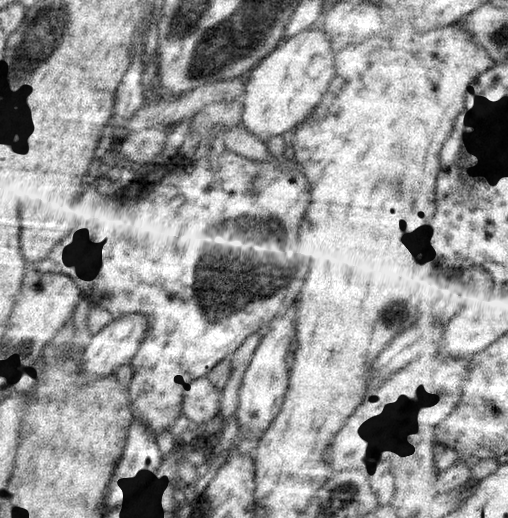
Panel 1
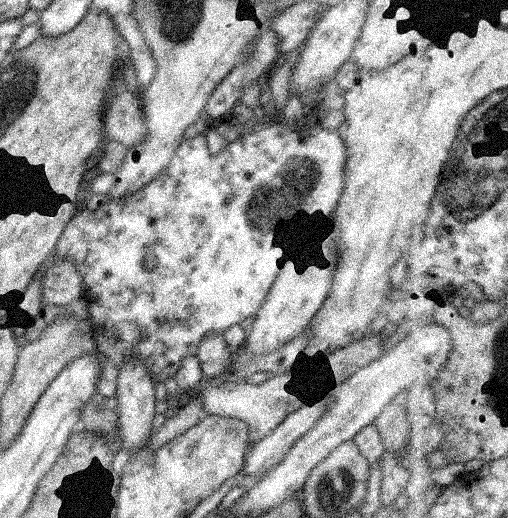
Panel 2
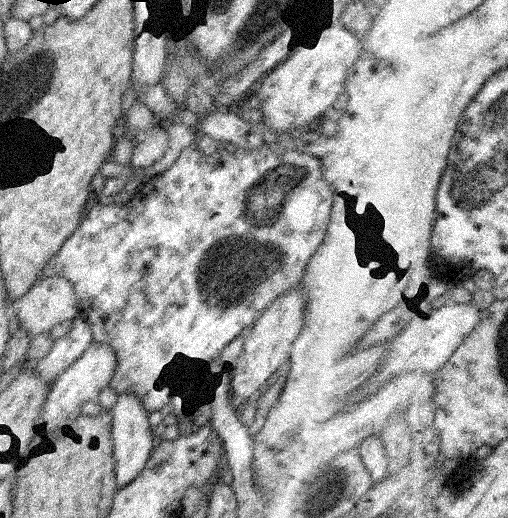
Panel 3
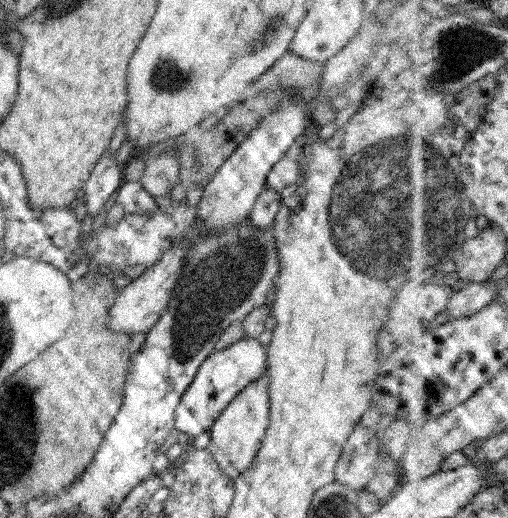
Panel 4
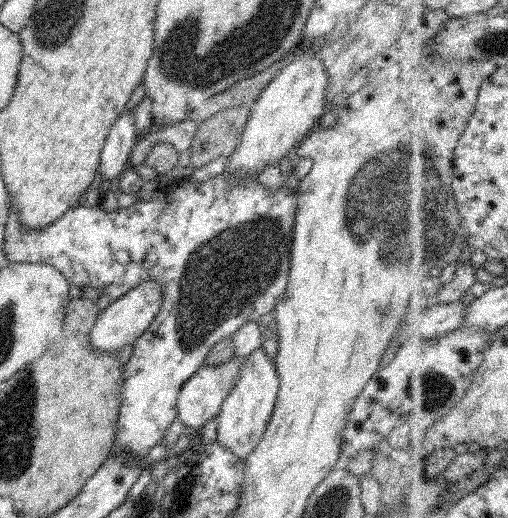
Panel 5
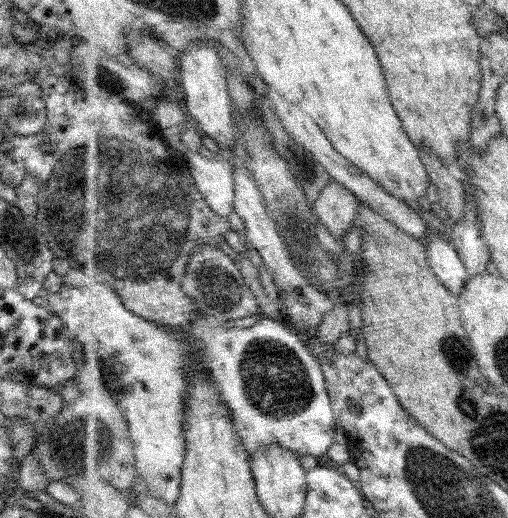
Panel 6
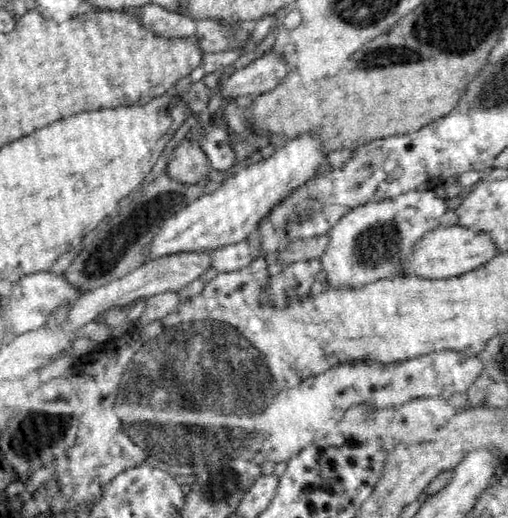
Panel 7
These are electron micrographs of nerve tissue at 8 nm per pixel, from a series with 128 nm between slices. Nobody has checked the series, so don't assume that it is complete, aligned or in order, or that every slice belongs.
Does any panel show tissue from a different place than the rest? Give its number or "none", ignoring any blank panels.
none

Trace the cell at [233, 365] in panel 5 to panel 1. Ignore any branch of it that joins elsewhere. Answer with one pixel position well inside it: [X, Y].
[201, 400]

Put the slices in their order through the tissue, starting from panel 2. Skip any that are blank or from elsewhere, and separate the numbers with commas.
2, 3, 1, 5, 4, 7, 6

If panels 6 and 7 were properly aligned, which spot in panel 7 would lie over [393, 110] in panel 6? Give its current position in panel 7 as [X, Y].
[115, 108]

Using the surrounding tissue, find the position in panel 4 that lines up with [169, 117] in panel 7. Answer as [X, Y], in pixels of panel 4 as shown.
[119, 165]

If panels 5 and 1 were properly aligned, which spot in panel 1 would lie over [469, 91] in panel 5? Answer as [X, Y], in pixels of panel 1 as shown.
[459, 89]

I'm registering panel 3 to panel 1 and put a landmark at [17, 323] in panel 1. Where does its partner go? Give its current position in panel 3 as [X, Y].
[5, 330]

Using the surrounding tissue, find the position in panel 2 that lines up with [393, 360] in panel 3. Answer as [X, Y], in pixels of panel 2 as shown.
[391, 369]

